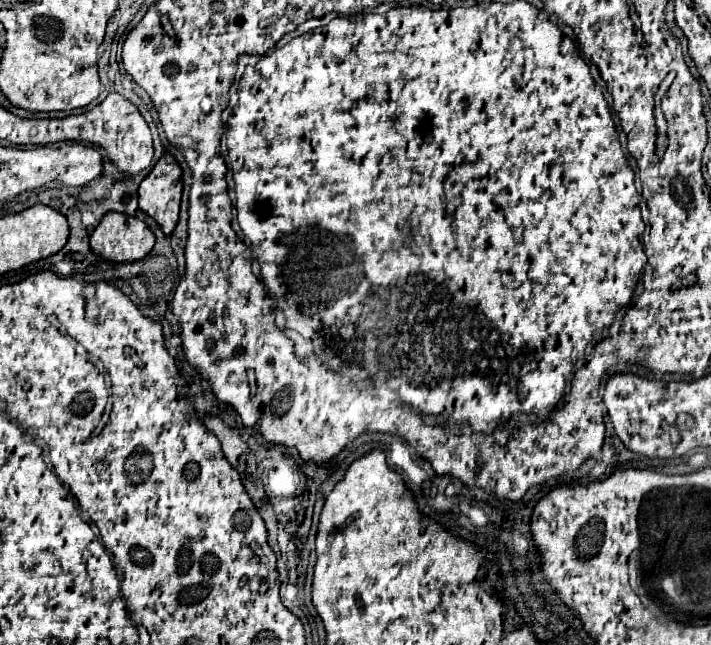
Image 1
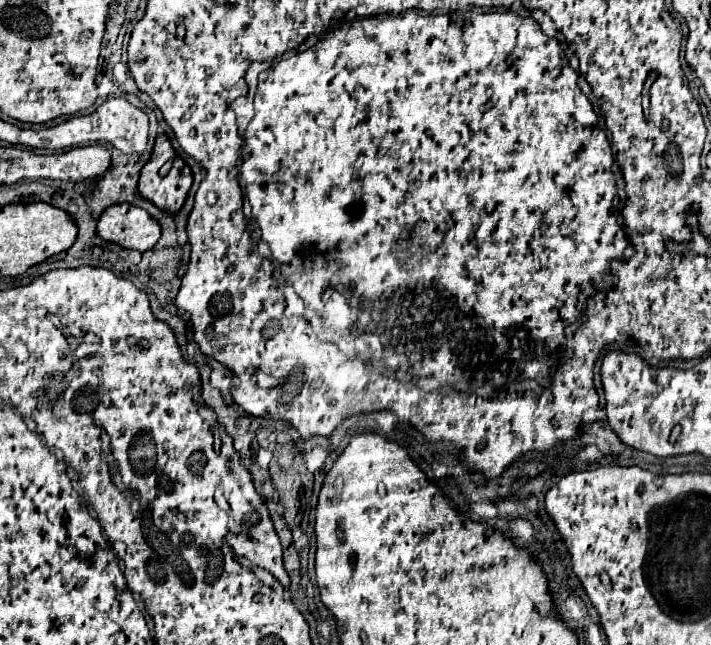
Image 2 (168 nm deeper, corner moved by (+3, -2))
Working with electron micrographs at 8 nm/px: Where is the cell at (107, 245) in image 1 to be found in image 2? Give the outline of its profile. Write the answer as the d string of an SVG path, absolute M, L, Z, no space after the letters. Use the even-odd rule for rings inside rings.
M115 204L101 214L97 234L125 250L145 252L157 244L161 228L145 210L131 204Z

